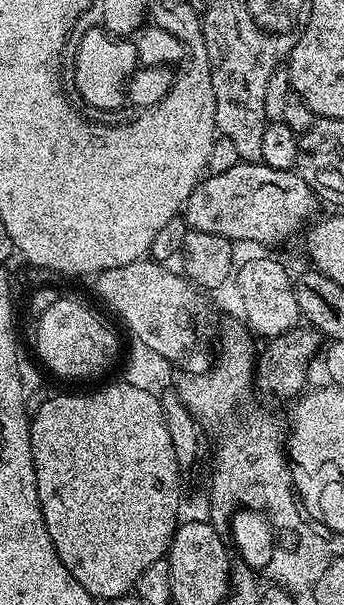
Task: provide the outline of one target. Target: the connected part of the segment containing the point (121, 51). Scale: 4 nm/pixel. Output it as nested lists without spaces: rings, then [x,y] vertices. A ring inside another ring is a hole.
[[[94,27],[81,39],[73,55],[73,79],[82,99],[91,107],[103,111],[119,108],[126,102],[127,83],[138,66],[137,44],[132,40],[114,36],[106,29]]]

